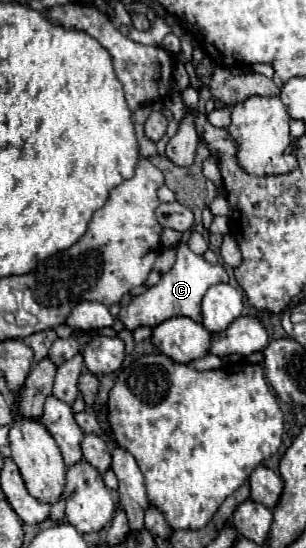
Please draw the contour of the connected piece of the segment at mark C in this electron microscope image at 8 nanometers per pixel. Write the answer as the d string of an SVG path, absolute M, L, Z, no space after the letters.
M180 242L176 246L174 266L166 274L162 274L156 286L150 286L146 292L134 296L128 306L120 308L120 320L130 332L134 332L140 326L154 328L160 322L176 318L176 316L186 316L186 318L192 318L194 322L202 322L202 312L200 312L202 296L212 284L220 284L220 282L228 282L226 268L222 264L206 262L202 256L196 256L184 242Z

